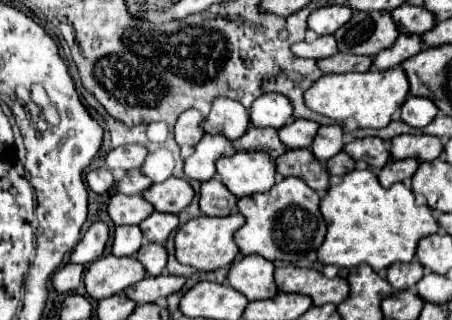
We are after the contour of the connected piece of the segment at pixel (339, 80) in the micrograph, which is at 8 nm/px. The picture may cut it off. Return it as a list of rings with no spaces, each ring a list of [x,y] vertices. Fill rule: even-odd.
[[[393,67],[387,71],[367,71],[367,73],[337,73],[337,75],[323,75],[315,81],[307,93],[305,103],[315,113],[327,115],[337,123],[353,117],[361,127],[381,129],[387,127],[391,115],[401,107],[401,103],[409,95],[409,79],[405,79],[405,71],[401,67]]]

